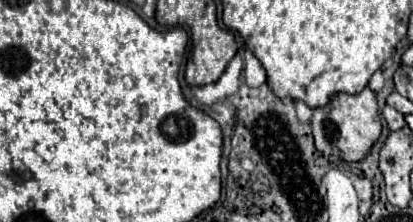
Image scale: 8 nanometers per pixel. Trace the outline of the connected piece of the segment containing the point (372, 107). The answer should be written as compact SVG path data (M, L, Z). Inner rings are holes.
M365 88L353 96L349 94L333 96L327 106L313 110L311 128L315 136L315 146L323 156L335 156L349 164L361 162L371 152L373 144L379 140L383 130L375 92L371 88Z

